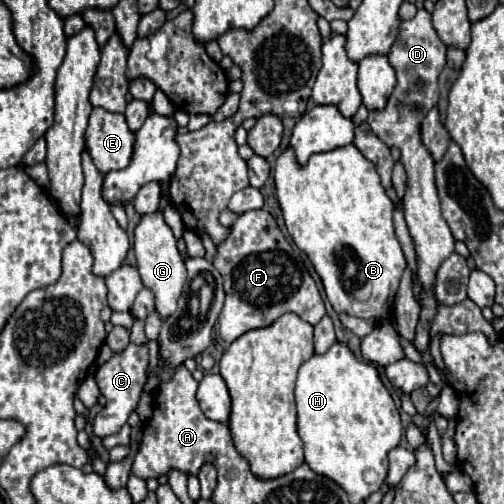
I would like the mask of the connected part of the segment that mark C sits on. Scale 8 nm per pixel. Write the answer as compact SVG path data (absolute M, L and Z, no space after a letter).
M129 344L121 354L113 354L109 362L105 362L97 372L95 372L95 380L97 386L101 390L101 394L107 398L107 404L103 406L103 410L95 416L93 420L93 434L99 438L105 438L109 434L117 434L121 430L121 426L127 422L129 414L137 408L139 396L143 392L143 386L147 382L147 364L149 364L149 356L147 356L147 346L141 344Z

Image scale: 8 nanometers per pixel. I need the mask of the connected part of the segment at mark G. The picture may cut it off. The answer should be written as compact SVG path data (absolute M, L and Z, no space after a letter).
M161 212L141 218L141 222L135 228L133 248L135 248L135 256L137 256L137 270L139 270L141 282L145 288L149 288L153 292L155 310L161 316L161 320L167 320L177 310L177 300L185 288L187 272L185 272L185 264L177 250L177 240L175 240L171 228L165 224Z

